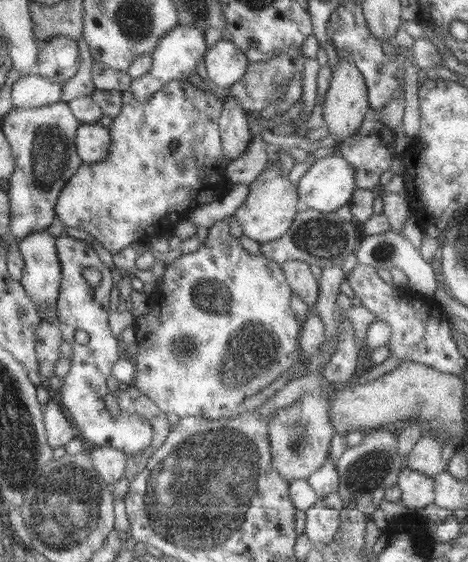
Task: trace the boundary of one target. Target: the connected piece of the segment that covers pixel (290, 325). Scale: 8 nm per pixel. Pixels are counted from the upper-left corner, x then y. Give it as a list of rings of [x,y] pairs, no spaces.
[[[227,219],[218,221],[208,229],[207,238],[204,243],[200,244],[197,251],[183,253],[167,266],[165,277],[160,285],[158,298],[154,294],[154,304],[152,304],[154,312],[138,316],[135,322],[136,342],[139,343],[139,351],[134,359],[138,367],[135,384],[144,394],[150,396],[164,412],[176,414],[181,419],[190,416],[200,416],[211,420],[234,419],[238,416],[238,408],[246,402],[246,398],[260,394],[264,388],[272,386],[276,379],[292,370],[295,364],[303,362],[304,350],[301,346],[301,337],[303,336],[304,324],[299,319],[293,306],[295,291],[287,278],[285,268],[279,262],[268,258],[262,253],[258,255],[248,253],[248,250],[242,246],[240,237],[236,238],[232,234],[232,228],[230,228]]]

